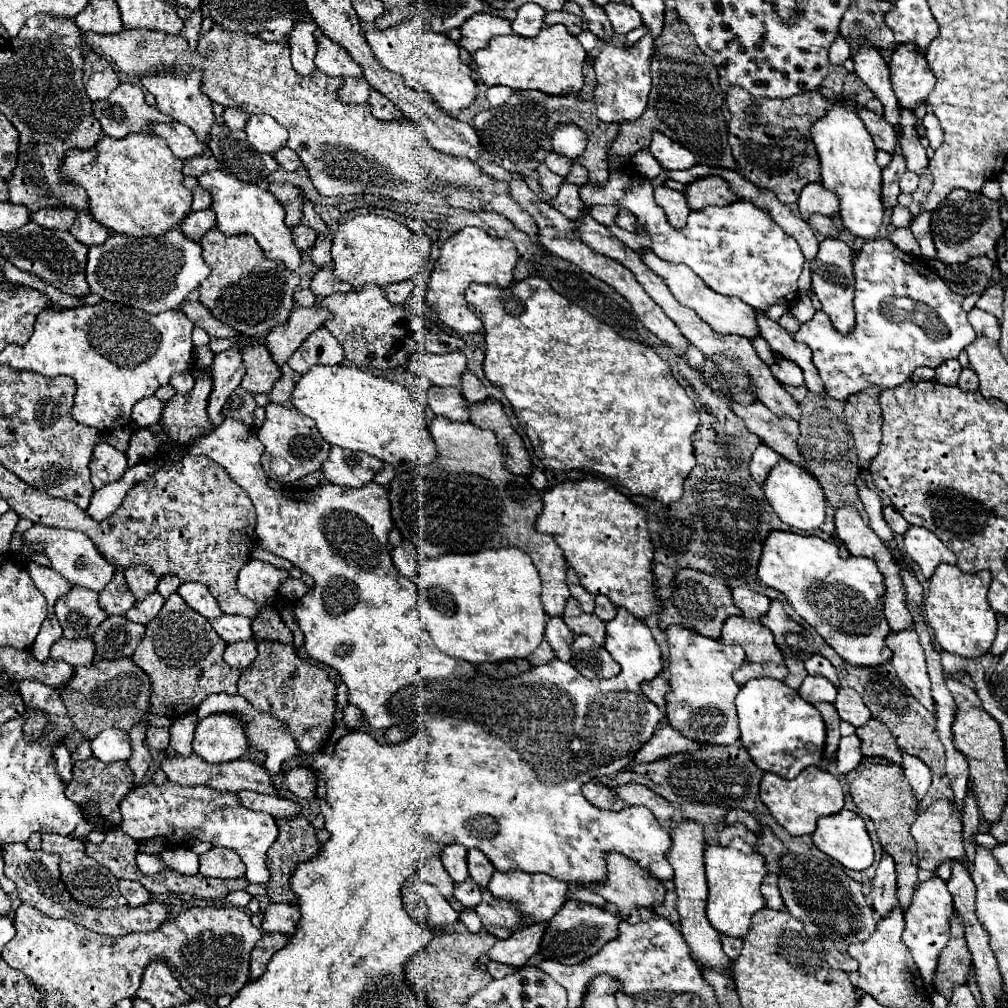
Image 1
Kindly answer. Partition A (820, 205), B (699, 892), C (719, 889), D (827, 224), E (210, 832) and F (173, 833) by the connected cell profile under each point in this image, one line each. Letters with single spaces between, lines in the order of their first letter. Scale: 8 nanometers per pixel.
A
B
C
D
E F

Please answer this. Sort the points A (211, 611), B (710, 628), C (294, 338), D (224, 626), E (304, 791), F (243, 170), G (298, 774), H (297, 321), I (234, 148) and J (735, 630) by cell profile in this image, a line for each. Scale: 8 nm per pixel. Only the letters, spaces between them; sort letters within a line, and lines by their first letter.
A
B
C H
D
E G
F I
J

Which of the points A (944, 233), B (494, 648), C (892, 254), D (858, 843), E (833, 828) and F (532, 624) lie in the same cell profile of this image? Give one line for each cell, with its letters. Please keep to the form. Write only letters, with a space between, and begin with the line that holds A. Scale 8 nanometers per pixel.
A
B F
C
D E

